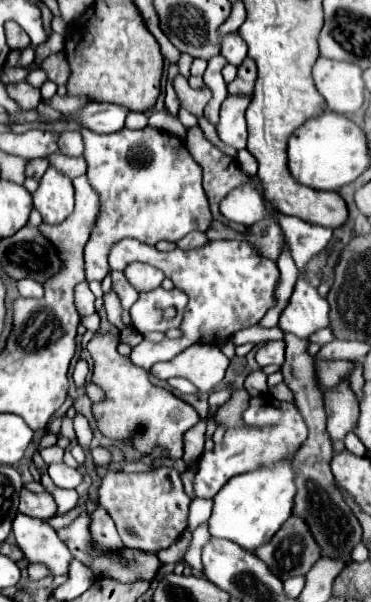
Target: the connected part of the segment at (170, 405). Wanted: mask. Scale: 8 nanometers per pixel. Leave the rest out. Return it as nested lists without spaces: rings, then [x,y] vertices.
[[[97,332],[89,342],[89,352],[95,360],[91,380],[105,392],[105,398],[91,406],[99,432],[111,440],[121,440],[125,446],[133,446],[143,454],[153,446],[163,446],[169,450],[171,460],[179,460],[183,456],[183,434],[201,420],[199,414],[173,392],[151,384],[147,370],[137,368],[127,356],[121,356],[117,344],[119,338],[105,332]]]

